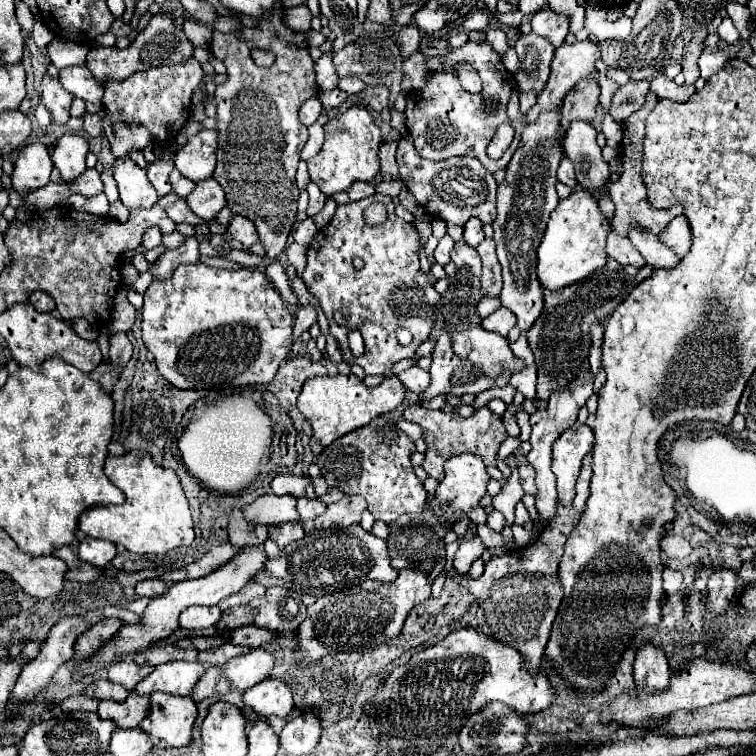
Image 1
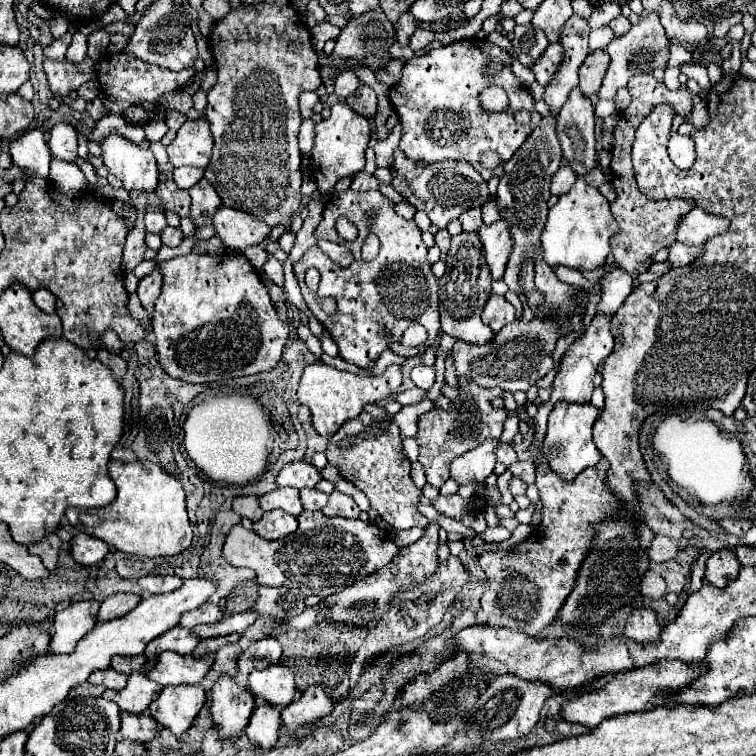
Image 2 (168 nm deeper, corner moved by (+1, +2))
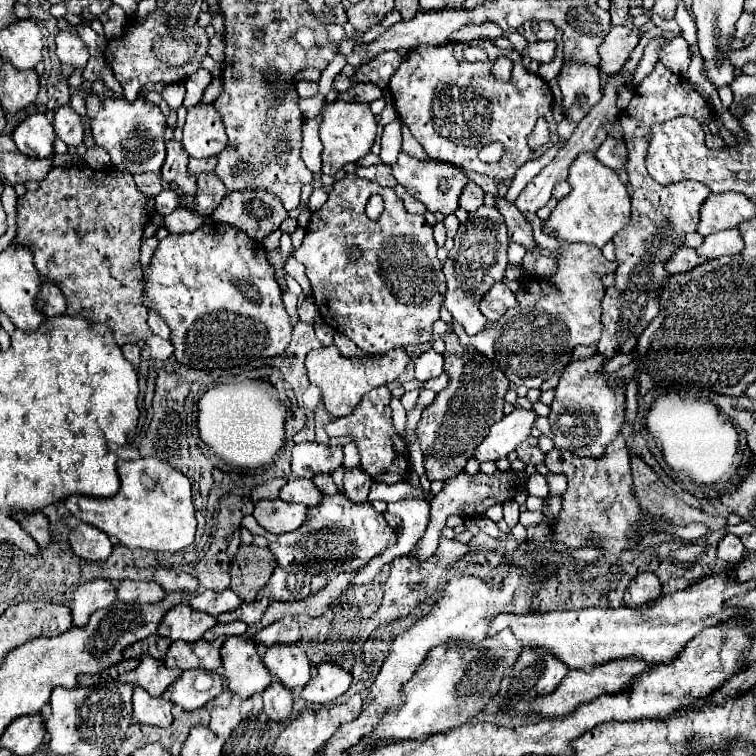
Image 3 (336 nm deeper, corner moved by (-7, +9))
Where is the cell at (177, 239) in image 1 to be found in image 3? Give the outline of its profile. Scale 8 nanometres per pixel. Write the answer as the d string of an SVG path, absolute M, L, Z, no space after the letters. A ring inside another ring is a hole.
M179 206L177 210L173 210L171 214L165 216L165 228L171 234L185 234L185 232L193 232L195 228L199 228L199 224L203 224L203 218L193 214L191 210Z

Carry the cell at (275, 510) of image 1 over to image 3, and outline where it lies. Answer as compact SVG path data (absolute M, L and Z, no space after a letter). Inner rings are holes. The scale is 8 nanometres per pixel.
M291 478L279 494L281 500L285 502L301 502L305 506L317 506L323 498L323 494L315 488L313 480L303 480L303 478Z

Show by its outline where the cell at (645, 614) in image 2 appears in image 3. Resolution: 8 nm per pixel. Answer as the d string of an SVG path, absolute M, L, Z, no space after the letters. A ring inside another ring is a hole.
M641 572L637 574L631 584L625 590L625 604L627 606L643 606L649 604L653 600L657 600L661 596L661 582L653 572Z

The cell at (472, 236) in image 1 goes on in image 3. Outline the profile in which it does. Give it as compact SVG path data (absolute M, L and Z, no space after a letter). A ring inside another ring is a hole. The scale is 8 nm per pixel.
M469 182L459 196L459 206L465 208L467 212L475 212L481 204L483 204L483 190L475 182Z

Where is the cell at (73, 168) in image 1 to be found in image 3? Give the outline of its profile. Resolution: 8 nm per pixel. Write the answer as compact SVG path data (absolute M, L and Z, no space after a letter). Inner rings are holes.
M63 104L61 108L55 110L53 126L55 126L57 136L59 136L67 146L79 146L79 144L81 144L81 140L83 140L81 116L79 116L69 104Z

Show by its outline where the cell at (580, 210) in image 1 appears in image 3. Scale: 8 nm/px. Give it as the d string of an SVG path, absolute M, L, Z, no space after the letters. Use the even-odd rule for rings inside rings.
M595 154L577 156L569 168L571 194L555 206L551 218L543 222L543 230L555 232L567 242L585 242L603 248L617 232L621 232L631 222L631 198L627 186L619 180L613 168L603 166Z

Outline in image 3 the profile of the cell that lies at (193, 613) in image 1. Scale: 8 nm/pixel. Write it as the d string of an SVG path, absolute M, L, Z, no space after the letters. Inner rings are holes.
M203 590L199 594L195 594L189 600L189 606L197 612L205 612L211 616L219 616L223 612L231 612L235 608L239 608L243 604L243 600L231 590L221 590L221 592L211 592L211 590Z

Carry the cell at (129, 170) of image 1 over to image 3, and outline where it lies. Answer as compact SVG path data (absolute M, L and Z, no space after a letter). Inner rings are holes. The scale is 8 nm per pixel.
M87 90L85 104L95 144L109 152L113 164L121 164L131 174L161 170L165 160L163 132L167 128L167 122L159 106L151 104L143 96L139 96L135 102L129 102L123 96L99 98L93 90Z

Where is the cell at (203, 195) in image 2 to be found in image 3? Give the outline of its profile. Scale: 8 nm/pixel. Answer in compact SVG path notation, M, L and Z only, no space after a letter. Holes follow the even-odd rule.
M211 172L197 176L197 194L195 194L195 208L201 216L211 216L213 210L221 204L223 196L227 194L225 184Z

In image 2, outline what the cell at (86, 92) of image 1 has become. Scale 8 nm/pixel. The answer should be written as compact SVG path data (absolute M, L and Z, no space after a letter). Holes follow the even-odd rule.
M75 31L65 59L75 65L75 63L81 63L85 59L85 55L87 55L87 35L83 35L81 31Z

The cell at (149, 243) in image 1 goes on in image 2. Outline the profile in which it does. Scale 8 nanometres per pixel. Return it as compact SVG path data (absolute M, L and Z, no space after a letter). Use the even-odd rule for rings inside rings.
M161 211L145 215L145 229L149 233L161 233L165 227L167 227L167 221L165 221L165 215Z

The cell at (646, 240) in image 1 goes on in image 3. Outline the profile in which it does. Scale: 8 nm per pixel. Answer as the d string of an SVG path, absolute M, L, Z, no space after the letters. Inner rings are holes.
M737 228L715 232L705 238L703 246L697 252L705 258L719 258L719 256L735 256L743 252L743 238Z

